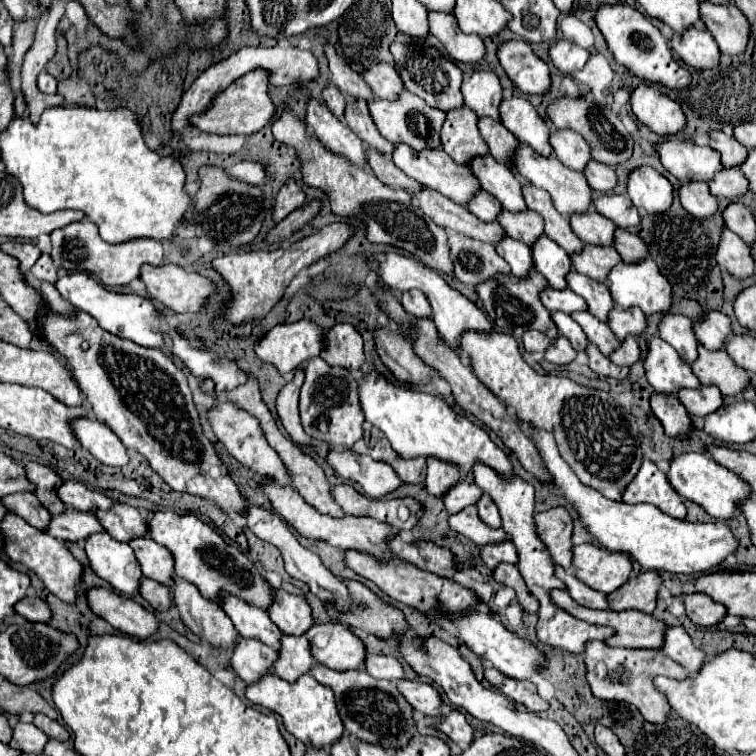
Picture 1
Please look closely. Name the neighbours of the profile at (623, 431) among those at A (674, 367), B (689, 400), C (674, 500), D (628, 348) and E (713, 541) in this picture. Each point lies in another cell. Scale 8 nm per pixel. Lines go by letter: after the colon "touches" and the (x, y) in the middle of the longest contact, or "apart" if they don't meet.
A: apart
B: apart
C: touches (631, 479)
D: apart
E: touches (569, 465)

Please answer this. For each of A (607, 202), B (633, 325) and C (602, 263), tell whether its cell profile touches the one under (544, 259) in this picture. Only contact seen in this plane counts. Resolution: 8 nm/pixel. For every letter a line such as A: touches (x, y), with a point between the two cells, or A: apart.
A: apart
B: apart
C: touches (571, 262)

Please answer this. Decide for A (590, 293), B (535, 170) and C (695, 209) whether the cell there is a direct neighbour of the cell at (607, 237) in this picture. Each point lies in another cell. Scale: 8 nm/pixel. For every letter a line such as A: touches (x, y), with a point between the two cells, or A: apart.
A: apart
B: touches (580, 213)
C: apart

